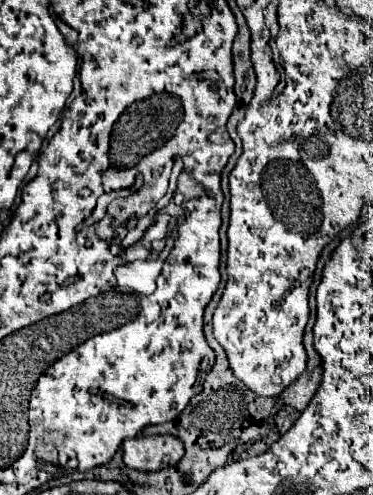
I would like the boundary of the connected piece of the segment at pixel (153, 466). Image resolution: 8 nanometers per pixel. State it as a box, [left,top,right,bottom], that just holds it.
[123,435,183,471]

